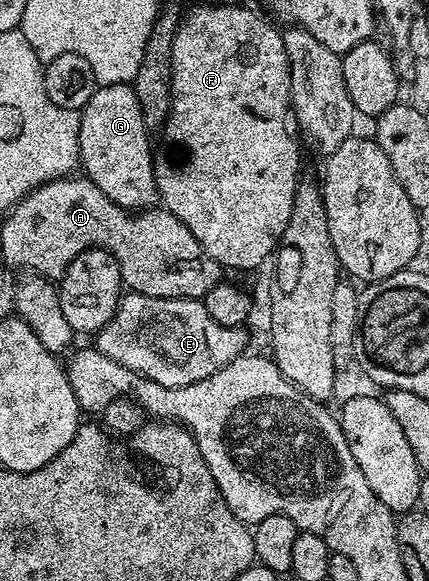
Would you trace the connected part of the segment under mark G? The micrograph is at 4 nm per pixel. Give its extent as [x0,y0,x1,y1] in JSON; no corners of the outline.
[79,84,154,210]

